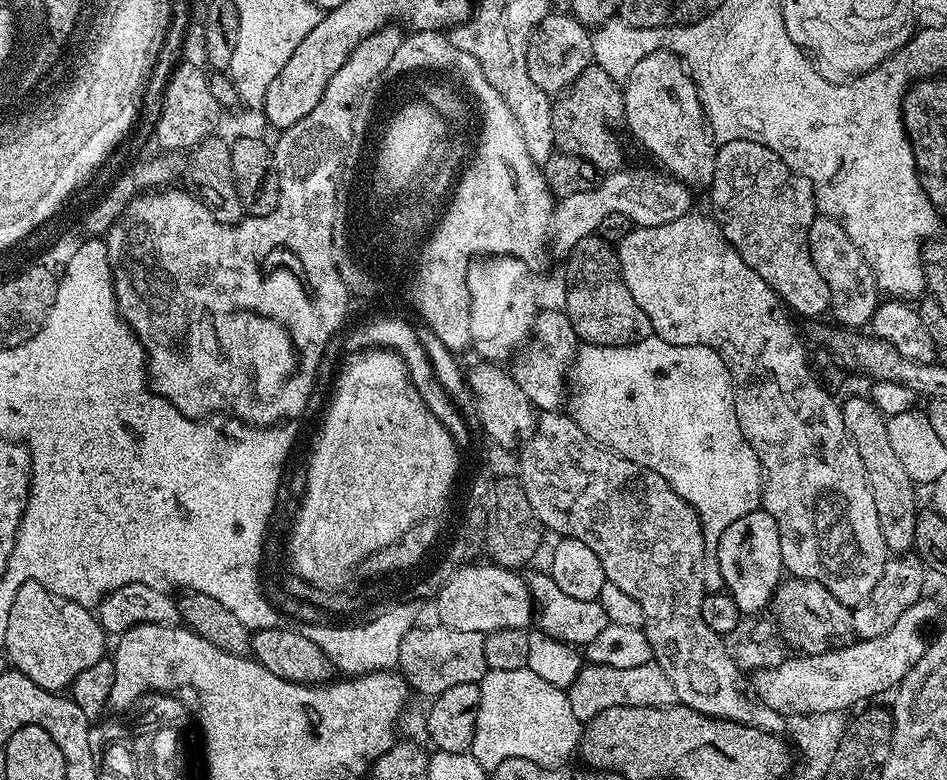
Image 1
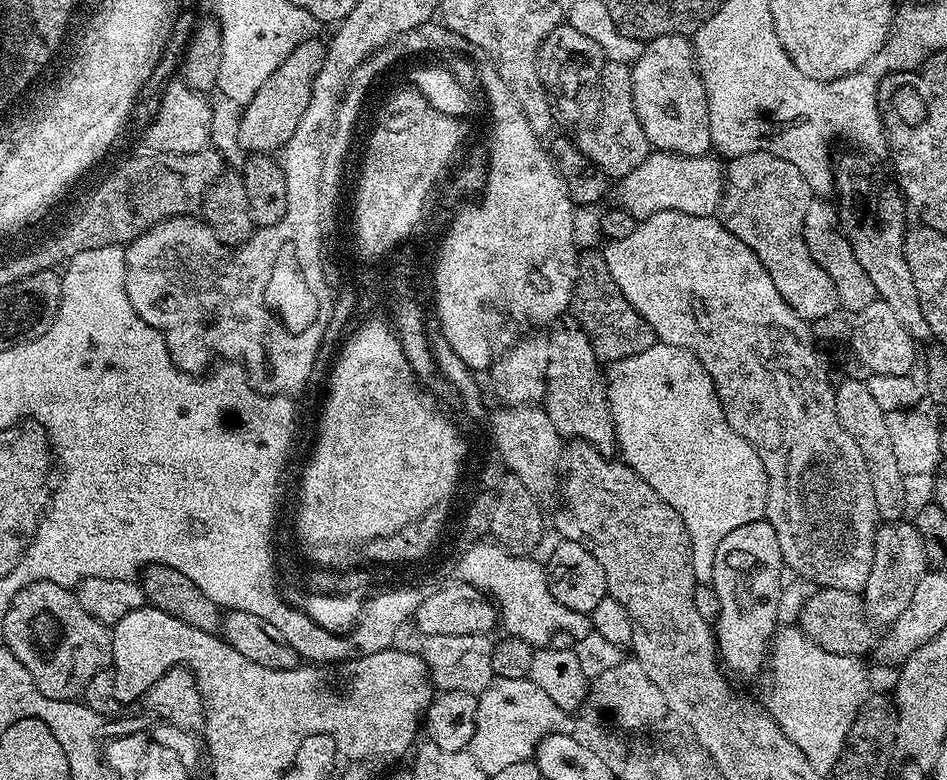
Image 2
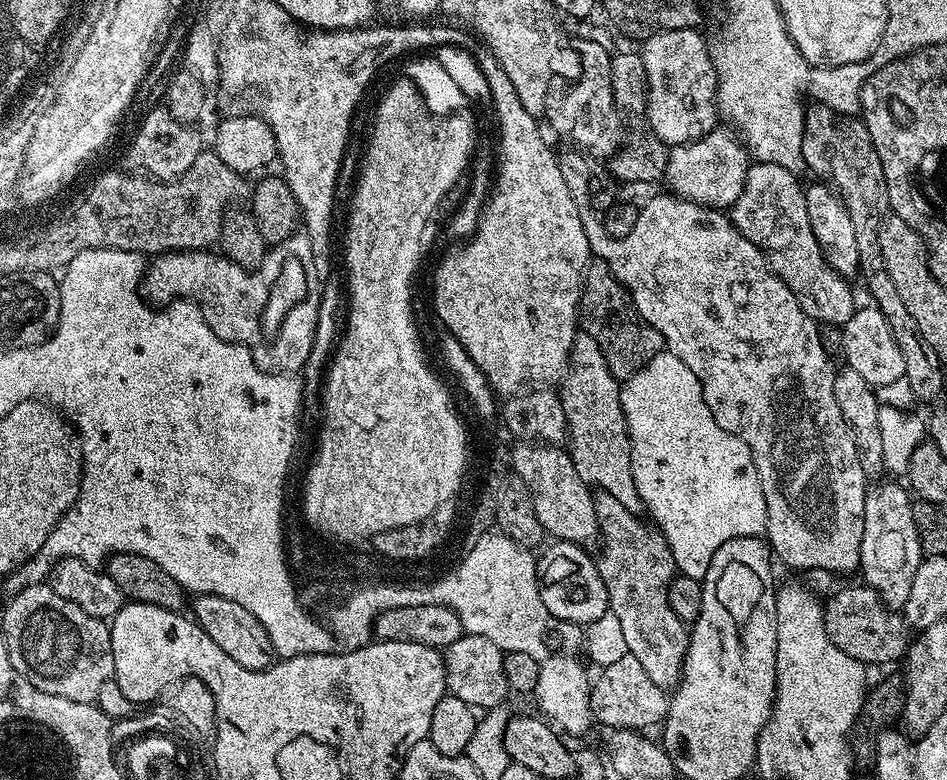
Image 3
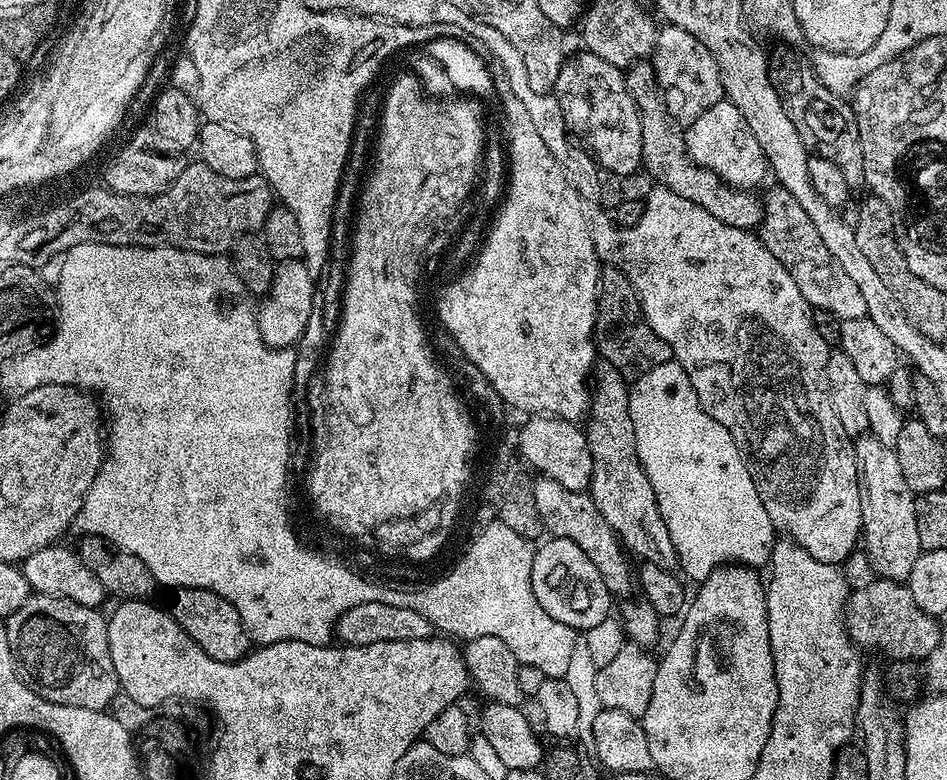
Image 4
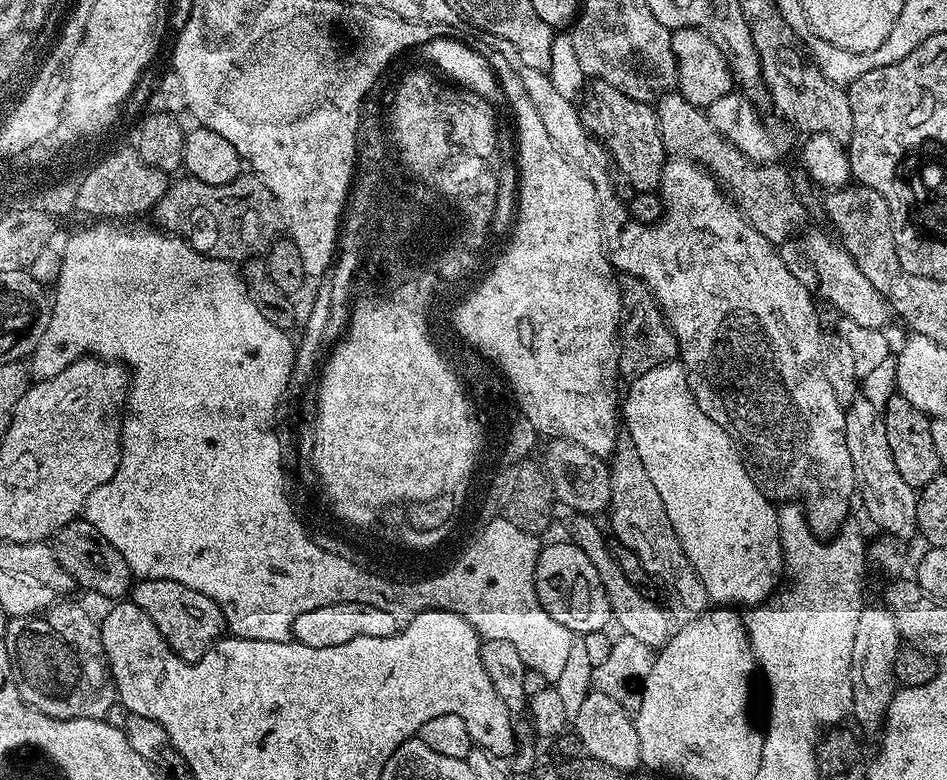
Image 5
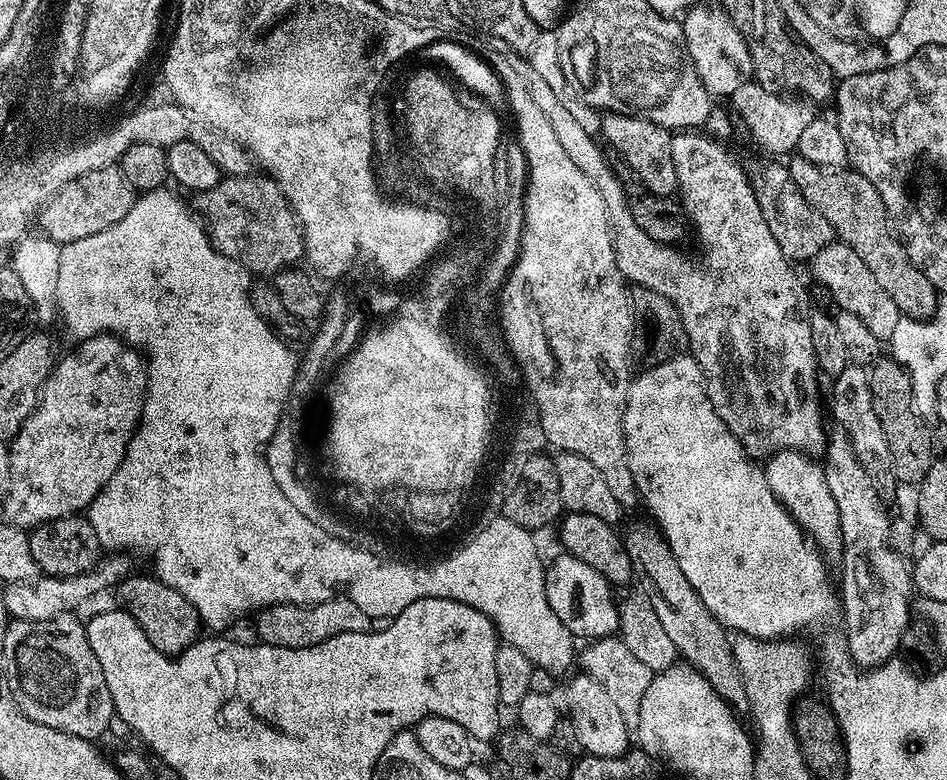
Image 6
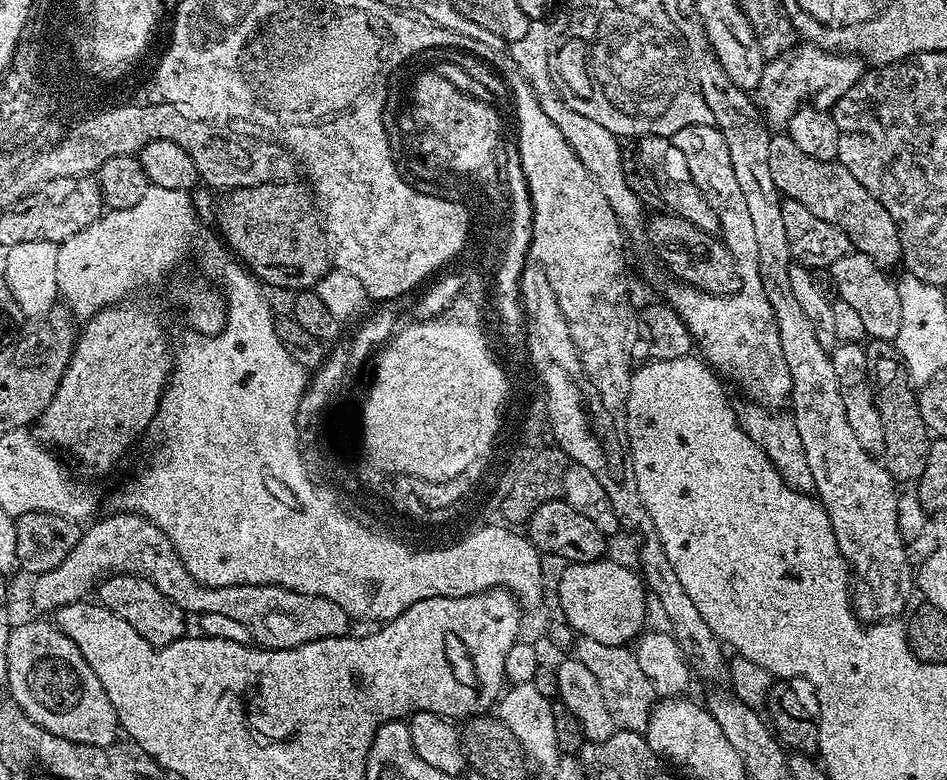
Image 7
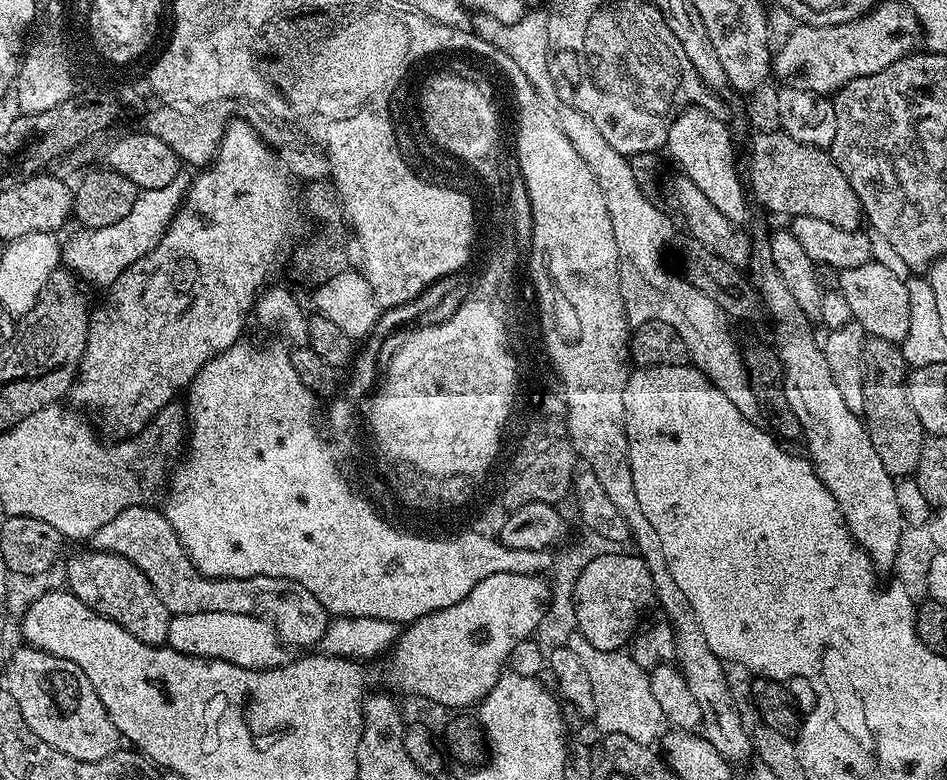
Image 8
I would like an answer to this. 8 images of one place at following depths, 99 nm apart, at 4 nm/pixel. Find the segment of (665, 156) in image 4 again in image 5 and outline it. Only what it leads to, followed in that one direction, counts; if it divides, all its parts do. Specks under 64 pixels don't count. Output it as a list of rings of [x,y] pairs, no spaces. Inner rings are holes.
[[[678,90],[665,93],[659,100],[655,101],[656,117],[660,123],[660,133],[664,139],[664,151],[669,157],[682,156],[685,160],[695,160],[697,164],[704,165],[707,171],[716,177],[716,183],[730,197],[733,204],[748,217],[748,224],[762,234],[774,245],[781,245],[792,236],[797,235],[800,223],[804,220],[804,204],[800,201],[800,196],[796,193],[796,188],[792,185],[792,180],[788,177],[788,172],[784,168],[779,168],[779,163],[755,164],[738,146],[734,146],[724,135],[712,125],[707,111],[703,108],[696,108],[690,102],[686,102],[684,95]]]

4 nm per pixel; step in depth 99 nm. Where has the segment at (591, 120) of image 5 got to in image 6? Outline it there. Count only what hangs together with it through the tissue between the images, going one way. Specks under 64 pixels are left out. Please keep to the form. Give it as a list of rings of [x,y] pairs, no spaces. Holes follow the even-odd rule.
[[[610,112],[601,119],[600,132],[602,136],[608,139],[609,146],[628,163],[628,168],[632,171],[629,173],[639,180],[648,192],[656,189],[658,192],[675,193],[679,189],[680,183],[678,182],[678,174],[676,173],[676,163],[672,157],[673,133],[669,129],[658,126],[641,116],[628,116],[624,112]]]

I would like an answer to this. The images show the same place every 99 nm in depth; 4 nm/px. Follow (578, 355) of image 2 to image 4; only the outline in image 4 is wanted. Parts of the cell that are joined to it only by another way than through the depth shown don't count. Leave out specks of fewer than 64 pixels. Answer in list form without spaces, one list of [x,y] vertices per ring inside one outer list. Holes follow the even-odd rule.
[[[600,362],[594,368],[594,387],[586,417],[586,435],[592,455],[592,483],[590,495],[598,506],[602,518],[610,522],[621,543],[633,557],[644,556],[647,563],[669,570],[677,567],[674,542],[670,542],[670,530],[658,510],[658,498],[654,498],[654,486],[646,478],[646,470],[636,453],[634,422],[630,422],[629,385],[614,366]]]

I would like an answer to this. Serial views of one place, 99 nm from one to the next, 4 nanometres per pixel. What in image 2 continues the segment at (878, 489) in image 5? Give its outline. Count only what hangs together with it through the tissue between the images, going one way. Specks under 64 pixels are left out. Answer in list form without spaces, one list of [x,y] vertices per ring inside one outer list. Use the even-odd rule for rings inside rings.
[[[884,522],[876,530],[874,562],[870,566],[870,578],[866,578],[866,586],[862,593],[864,611],[876,626],[891,626],[898,614],[902,614],[902,610],[910,606],[910,598],[914,598],[914,590],[929,567],[924,543],[915,523],[904,523]]]

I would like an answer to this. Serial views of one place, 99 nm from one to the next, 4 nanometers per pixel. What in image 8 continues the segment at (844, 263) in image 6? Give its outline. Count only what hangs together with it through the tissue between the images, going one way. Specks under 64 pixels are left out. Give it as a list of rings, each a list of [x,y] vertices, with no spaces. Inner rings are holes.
[[[876,263],[839,269],[838,291],[846,298],[846,302],[850,302],[852,320],[863,326],[868,336],[886,338],[886,342],[899,345],[906,338],[910,325],[910,297],[906,280],[894,269]]]

